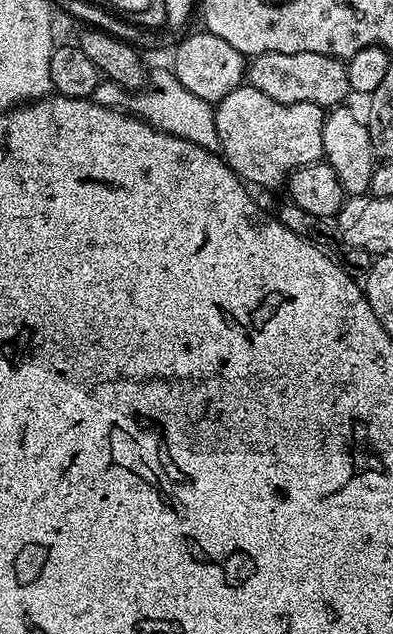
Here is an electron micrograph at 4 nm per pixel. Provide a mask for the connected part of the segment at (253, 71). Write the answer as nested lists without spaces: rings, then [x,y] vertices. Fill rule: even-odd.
[[[269,52],[268,54],[257,54],[250,59],[246,81],[253,88],[265,92],[269,100],[277,100],[281,104],[317,104],[324,108],[334,108],[348,101],[351,94],[351,85],[347,79],[346,65],[340,59],[321,56],[321,52]]]

